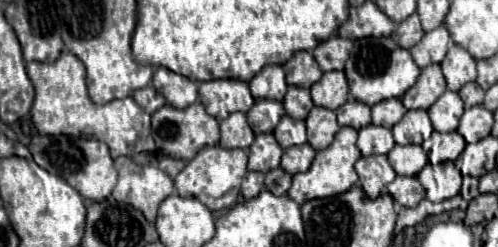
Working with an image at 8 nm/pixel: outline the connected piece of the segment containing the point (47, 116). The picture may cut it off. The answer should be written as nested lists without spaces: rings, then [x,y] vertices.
[[[68,50],[60,54],[56,62],[28,62],[28,78],[34,84],[36,96],[30,110],[32,124],[42,136],[92,136],[106,142],[112,158],[136,156],[140,152],[154,152],[154,140],[150,132],[150,114],[146,114],[130,96],[122,100],[110,100],[108,104],[94,104],[86,92],[84,64]]]

